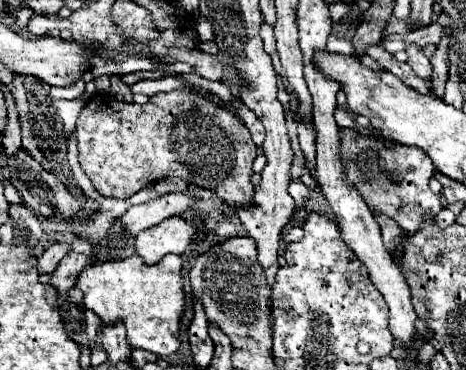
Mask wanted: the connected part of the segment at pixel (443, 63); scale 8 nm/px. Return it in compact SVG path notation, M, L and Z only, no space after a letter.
M443 35L441 41L437 43L437 51L431 57L431 67L433 67L433 95L437 99L443 99L445 93L445 83L447 83L447 73L449 73L449 59L447 59L447 51L449 51L449 35Z

